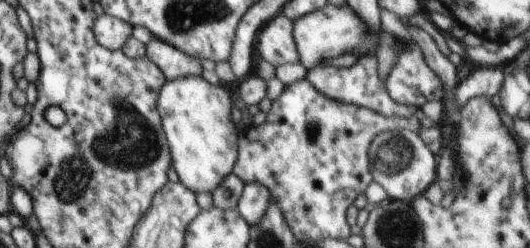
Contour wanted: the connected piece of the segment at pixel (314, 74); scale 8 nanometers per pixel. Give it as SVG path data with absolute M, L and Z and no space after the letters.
M367 55L364 57L359 56L357 62L355 62L355 64L349 68L337 69L335 66L314 67L308 71L306 78L320 93L327 95L331 99L335 99L337 102L357 105L360 107L367 107L387 117L413 117L415 111L418 109L417 107L400 105L389 96L388 83L383 83L382 80L378 77L378 62L375 58L375 55Z

